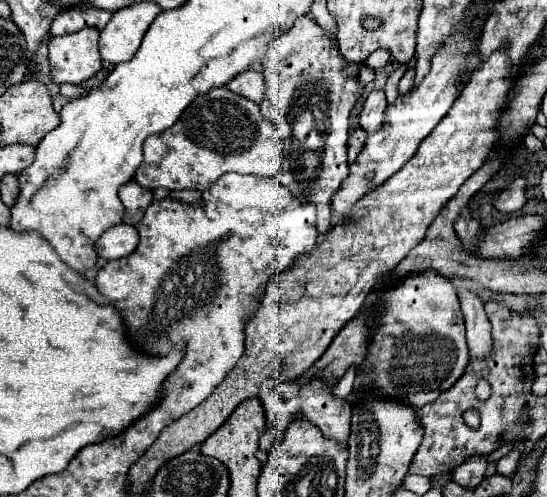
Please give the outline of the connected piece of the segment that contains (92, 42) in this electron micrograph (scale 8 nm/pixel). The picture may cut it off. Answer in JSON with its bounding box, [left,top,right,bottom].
[49,28,103,84]

